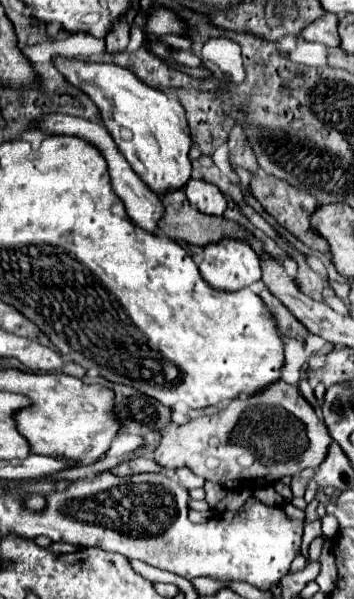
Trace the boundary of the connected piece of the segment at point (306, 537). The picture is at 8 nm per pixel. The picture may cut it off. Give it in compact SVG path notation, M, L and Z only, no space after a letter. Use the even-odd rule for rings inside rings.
M321 518L317 519L313 523L307 523L304 527L304 533L302 538L302 550L301 554L306 559L306 563L310 563L308 559L308 547L310 543L316 538L322 535Z

